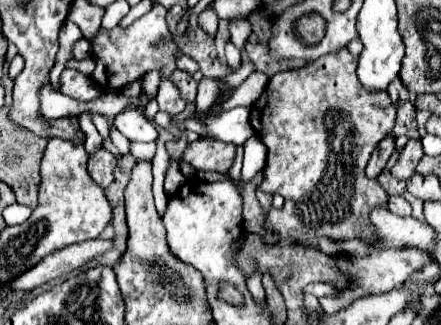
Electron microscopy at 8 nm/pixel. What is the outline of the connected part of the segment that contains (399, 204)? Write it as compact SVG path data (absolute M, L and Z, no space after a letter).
M392 195L392 197L388 199L388 209L390 209L392 213L400 215L400 217L410 217L410 213L412 213L410 203L408 203L404 197L396 197L396 195Z

